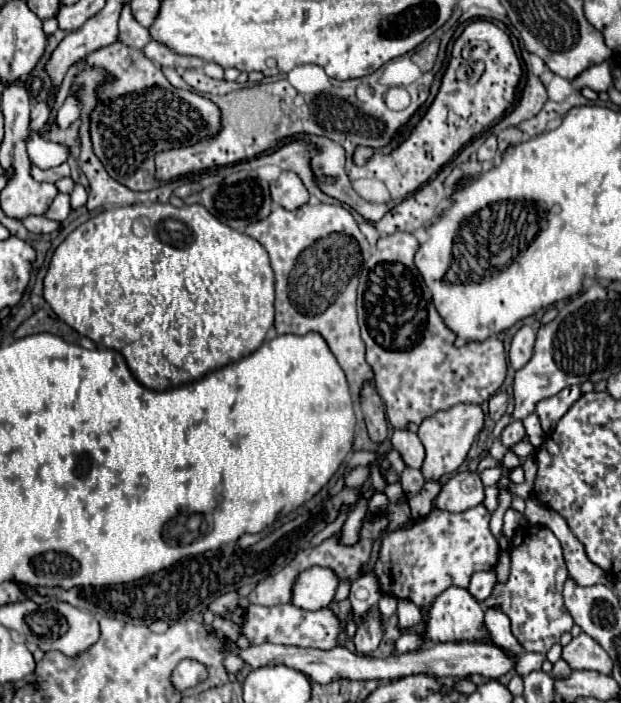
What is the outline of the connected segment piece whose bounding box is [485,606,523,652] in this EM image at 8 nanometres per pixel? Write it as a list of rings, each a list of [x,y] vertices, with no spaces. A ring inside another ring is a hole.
[[[489,606],[485,608],[485,622],[487,622],[487,634],[491,634],[491,640],[501,646],[501,648],[509,648],[513,652],[521,652],[523,648],[519,646],[519,642],[515,640],[513,632],[511,632],[511,622],[507,618],[507,614],[503,614],[499,610],[499,606]]]

